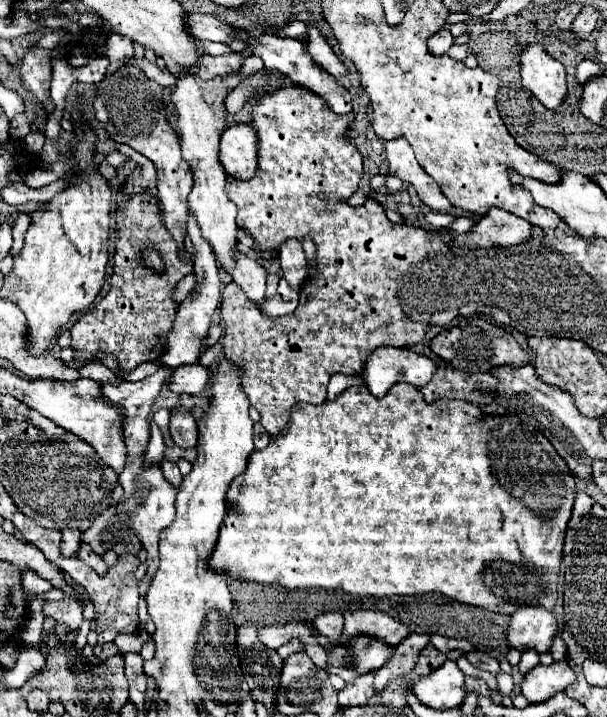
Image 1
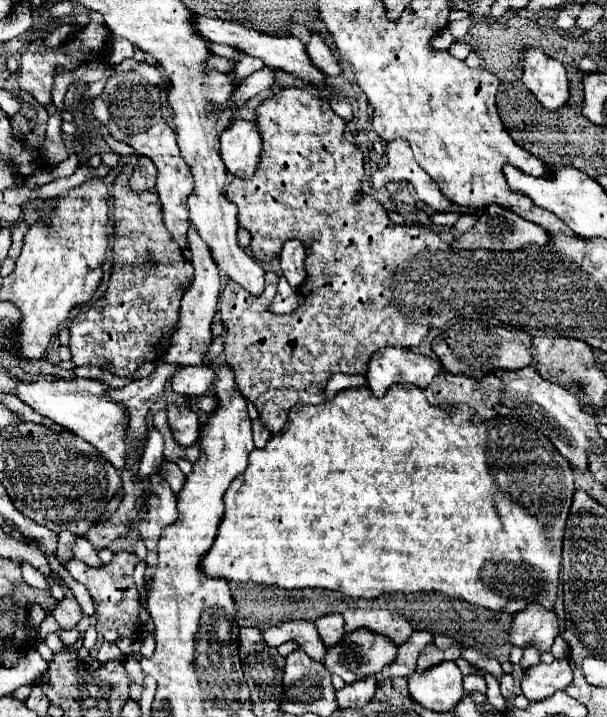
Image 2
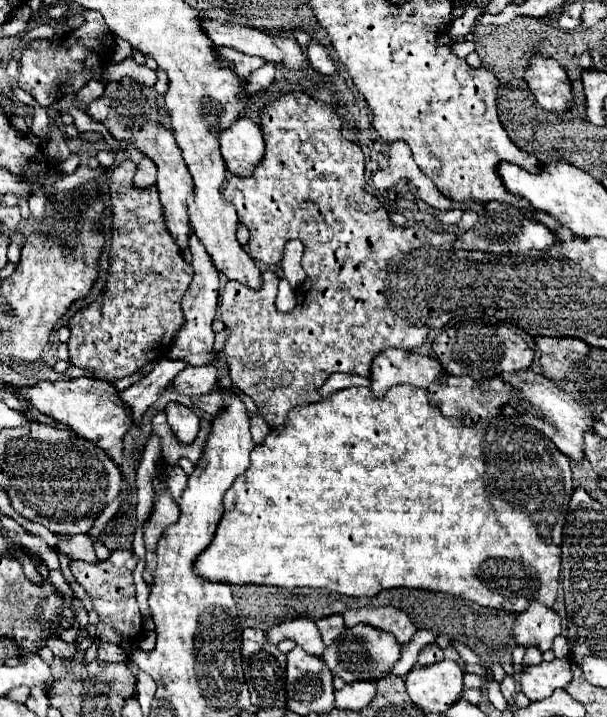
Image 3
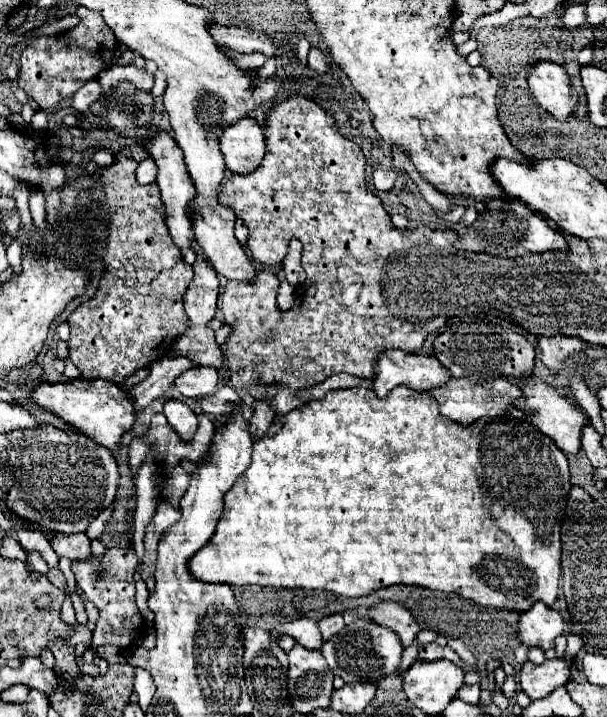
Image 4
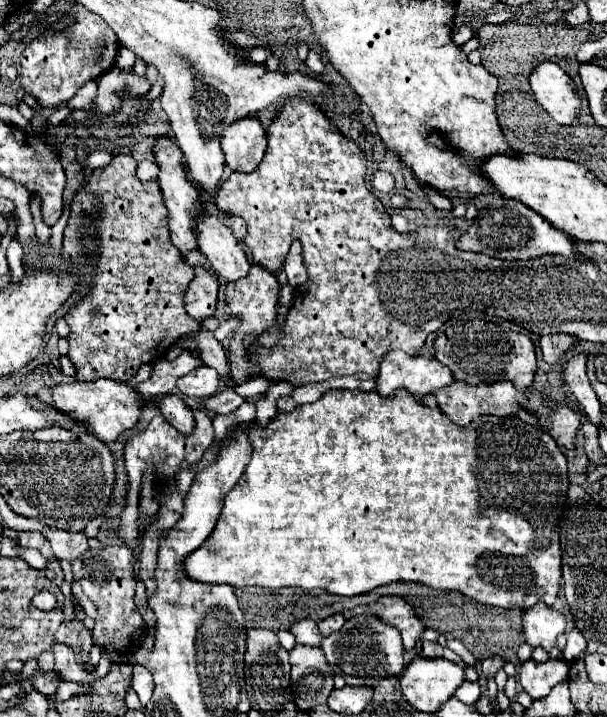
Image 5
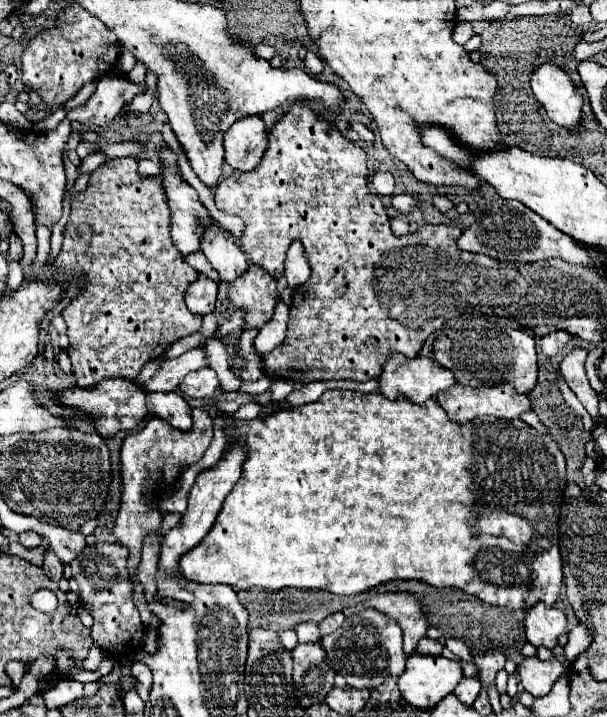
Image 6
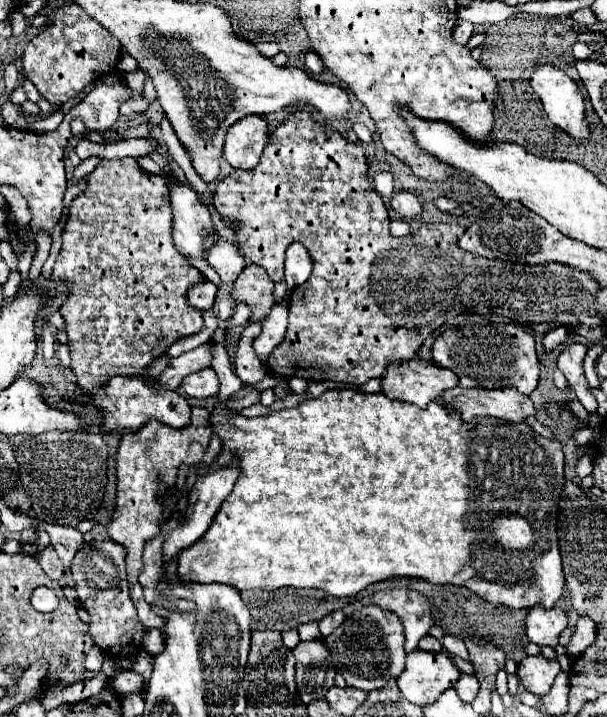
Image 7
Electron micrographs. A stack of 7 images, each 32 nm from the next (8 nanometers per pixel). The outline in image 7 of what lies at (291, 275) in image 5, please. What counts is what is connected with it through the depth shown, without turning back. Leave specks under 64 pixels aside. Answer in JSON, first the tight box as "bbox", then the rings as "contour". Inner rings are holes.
{"bbox":[286,242,312,288],"contour":[[[294,242],[290,244],[290,248],[286,250],[286,284],[288,288],[296,288],[300,284],[304,284],[312,274],[312,258],[308,254],[308,250],[300,244]]]}

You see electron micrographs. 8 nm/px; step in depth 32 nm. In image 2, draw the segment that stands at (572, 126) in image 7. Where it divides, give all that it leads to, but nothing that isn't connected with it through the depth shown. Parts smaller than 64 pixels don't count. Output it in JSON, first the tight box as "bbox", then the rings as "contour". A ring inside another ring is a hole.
{"bbox":[522,48,570,112],"contour":[[[532,48],[526,54],[522,82],[550,112],[568,104],[570,90],[564,66],[538,48]]]}

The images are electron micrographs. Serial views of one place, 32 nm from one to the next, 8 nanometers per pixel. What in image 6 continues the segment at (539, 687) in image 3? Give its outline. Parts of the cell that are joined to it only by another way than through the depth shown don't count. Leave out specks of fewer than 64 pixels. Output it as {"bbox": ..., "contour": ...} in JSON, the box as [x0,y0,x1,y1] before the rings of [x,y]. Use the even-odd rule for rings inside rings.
{"bbox":[518,656,566,696],"contour":[[[538,656],[524,658],[518,666],[520,684],[532,696],[546,696],[554,686],[556,678],[564,672],[566,668],[558,660],[540,660]]]}

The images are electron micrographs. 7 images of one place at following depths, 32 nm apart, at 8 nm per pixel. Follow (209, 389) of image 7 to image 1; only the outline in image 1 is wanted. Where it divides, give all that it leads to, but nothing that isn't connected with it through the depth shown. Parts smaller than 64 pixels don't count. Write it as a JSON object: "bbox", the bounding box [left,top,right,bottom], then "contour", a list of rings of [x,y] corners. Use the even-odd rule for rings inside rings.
{"bbox":[170,364,212,394],"contour":[[[202,364],[178,366],[170,376],[170,390],[176,394],[202,394],[212,382],[212,370]]]}

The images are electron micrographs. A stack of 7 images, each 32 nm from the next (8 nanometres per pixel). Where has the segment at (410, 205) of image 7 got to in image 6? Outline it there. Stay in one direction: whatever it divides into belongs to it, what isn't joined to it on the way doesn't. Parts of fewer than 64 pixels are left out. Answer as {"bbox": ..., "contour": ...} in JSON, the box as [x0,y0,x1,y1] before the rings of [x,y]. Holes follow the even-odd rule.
{"bbox":[392,194,418,214],"contour":[[[396,194],[396,196],[392,196],[392,206],[398,212],[402,212],[402,214],[412,214],[414,210],[418,210],[418,204],[416,204],[414,196],[410,196],[410,194]]]}

